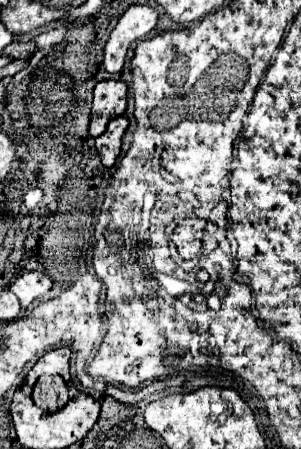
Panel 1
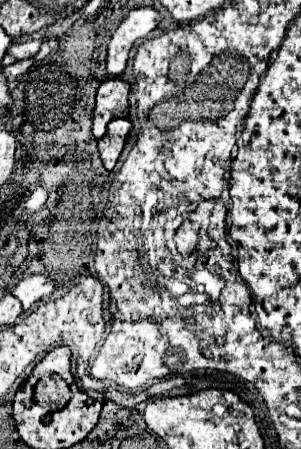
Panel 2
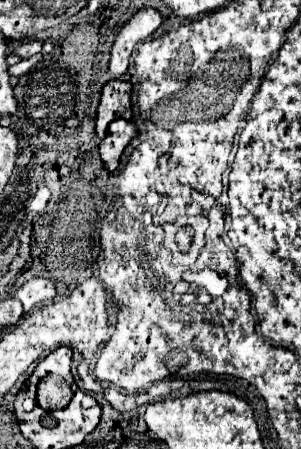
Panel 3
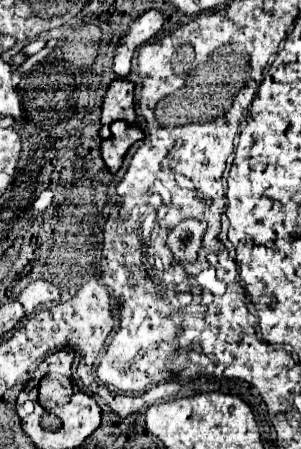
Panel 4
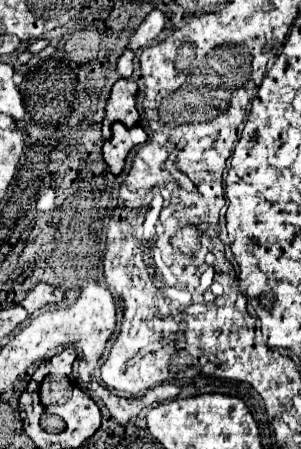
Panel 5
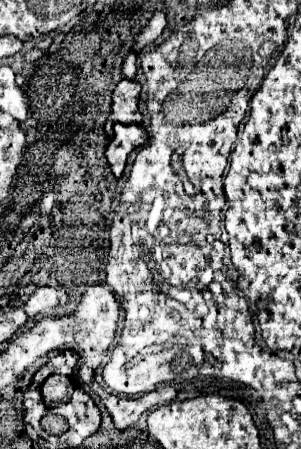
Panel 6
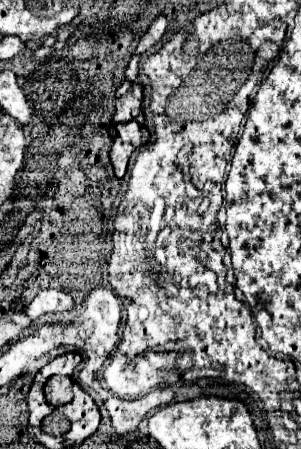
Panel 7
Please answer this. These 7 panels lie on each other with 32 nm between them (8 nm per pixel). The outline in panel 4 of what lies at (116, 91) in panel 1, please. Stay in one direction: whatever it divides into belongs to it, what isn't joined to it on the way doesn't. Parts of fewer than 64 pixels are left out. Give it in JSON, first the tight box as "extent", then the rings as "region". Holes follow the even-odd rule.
{"extent":[100,80,136,138],"region":[[[114,80],[104,94],[102,112],[100,112],[100,138],[110,136],[108,126],[114,120],[124,120],[128,124],[134,124],[136,112],[134,112],[134,84],[130,80]]]}

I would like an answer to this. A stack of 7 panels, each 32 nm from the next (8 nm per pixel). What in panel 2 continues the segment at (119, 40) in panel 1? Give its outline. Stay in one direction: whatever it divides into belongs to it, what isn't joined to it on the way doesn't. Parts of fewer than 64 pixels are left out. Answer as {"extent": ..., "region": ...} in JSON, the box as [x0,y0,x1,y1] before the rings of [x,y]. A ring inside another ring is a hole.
{"extent":[106,8,160,76],"region":[[[132,8],[124,20],[120,22],[120,26],[116,28],[116,32],[110,38],[108,44],[108,56],[106,56],[106,70],[112,76],[120,76],[126,68],[126,60],[128,60],[128,52],[130,48],[146,38],[160,22],[160,14],[154,8]]]}

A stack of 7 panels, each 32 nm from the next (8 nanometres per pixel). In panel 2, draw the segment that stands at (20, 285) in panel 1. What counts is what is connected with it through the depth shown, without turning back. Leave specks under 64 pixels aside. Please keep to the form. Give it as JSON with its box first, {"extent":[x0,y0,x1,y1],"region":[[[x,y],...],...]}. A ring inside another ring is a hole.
{"extent":[12,274,54,310],"region":[[[32,274],[32,276],[26,276],[24,280],[20,280],[12,294],[22,302],[24,310],[28,310],[32,304],[44,300],[46,296],[50,296],[54,290],[54,282],[42,274]]]}

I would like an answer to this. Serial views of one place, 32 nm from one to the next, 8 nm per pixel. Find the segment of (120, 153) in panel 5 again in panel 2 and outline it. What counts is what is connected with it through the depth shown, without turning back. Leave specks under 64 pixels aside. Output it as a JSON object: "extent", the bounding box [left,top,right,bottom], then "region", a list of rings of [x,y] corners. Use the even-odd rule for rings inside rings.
{"extent":[98,118,132,170],"region":[[[116,118],[108,124],[106,134],[98,140],[98,152],[100,152],[100,158],[102,158],[106,170],[114,168],[114,164],[124,148],[130,128],[132,128],[132,124],[128,118]]]}

